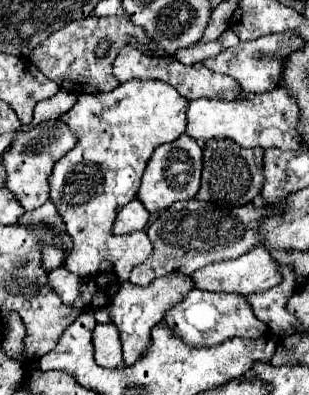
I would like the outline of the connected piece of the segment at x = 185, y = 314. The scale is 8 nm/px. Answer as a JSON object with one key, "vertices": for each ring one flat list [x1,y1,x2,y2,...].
{"vertices":[[192,290,182,302,166,310,162,322,178,336,184,344,192,348,210,348,218,346,230,338,248,338,256,340,262,334,266,336,266,326,254,316,252,308,246,298,240,294,224,294,224,292,206,292,206,290]]}

